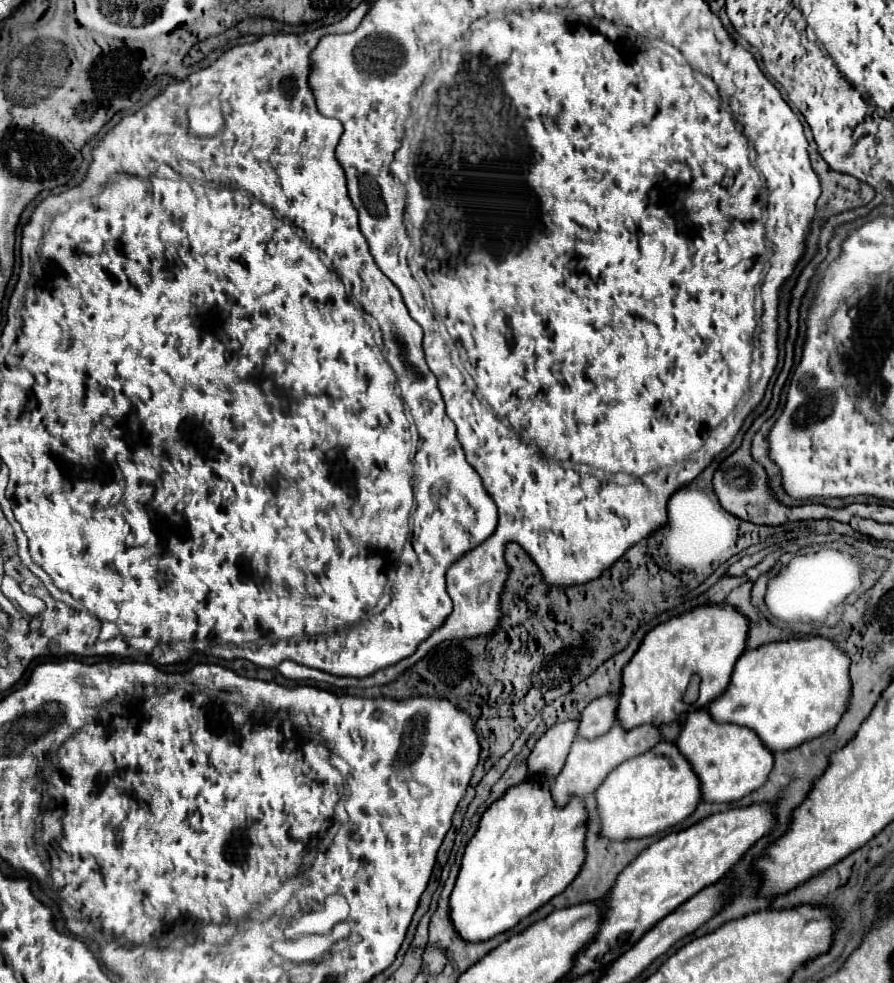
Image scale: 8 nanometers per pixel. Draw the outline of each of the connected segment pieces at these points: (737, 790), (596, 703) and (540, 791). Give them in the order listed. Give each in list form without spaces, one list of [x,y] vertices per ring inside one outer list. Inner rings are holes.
[[[706,710],[688,712],[680,736],[676,740],[682,756],[692,764],[700,780],[702,802],[734,802],[742,796],[758,790],[774,764],[772,752],[760,742],[760,738],[750,730],[734,724],[718,724],[710,718]]]
[[[616,696],[592,700],[580,716],[578,738],[598,738],[606,734],[616,722]]]
[[[528,778],[506,790],[506,794],[484,812],[478,832],[468,842],[462,858],[460,874],[450,896],[450,922],[458,936],[466,942],[486,942],[514,928],[522,918],[530,916],[550,898],[564,892],[584,864],[584,824],[586,810],[582,802],[572,802],[564,808],[552,806],[548,786],[540,778]]]

